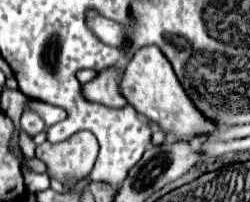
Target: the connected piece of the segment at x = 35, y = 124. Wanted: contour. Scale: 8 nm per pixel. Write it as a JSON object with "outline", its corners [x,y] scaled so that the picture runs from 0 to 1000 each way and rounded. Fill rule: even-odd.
{"outline":[[[96,545],[80,604],[88,604],[88,644],[112,653],[112,673],[144,673],[152,653],[168,653],[184,634],[176,594],[144,554],[128,554],[128,545]]]}

